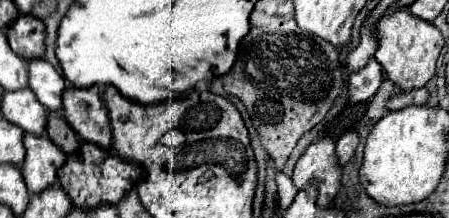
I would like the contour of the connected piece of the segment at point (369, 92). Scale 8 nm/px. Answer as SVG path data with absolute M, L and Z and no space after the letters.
M372 56L366 64L366 68L360 68L358 72L350 74L350 102L366 102L370 100L376 90L380 88L380 80L382 80L382 66L376 62L376 58Z

